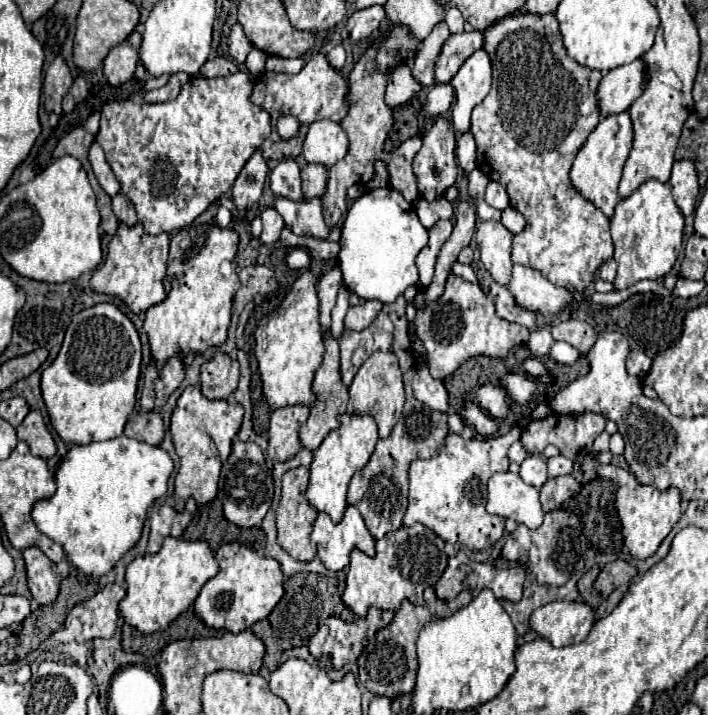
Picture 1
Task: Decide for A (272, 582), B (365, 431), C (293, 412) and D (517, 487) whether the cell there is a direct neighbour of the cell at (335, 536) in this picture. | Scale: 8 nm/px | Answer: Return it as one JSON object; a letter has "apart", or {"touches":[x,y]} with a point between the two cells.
{"A":"apart","B":{"touches":[330,516]},"C":"apart","D":"apart"}

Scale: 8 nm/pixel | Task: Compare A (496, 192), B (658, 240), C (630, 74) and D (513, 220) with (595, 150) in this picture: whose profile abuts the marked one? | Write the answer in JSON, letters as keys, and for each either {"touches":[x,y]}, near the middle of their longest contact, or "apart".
{"A":"apart","B":{"touches":[614,208]},"C":{"touches":[614,114]},"D":"apart"}

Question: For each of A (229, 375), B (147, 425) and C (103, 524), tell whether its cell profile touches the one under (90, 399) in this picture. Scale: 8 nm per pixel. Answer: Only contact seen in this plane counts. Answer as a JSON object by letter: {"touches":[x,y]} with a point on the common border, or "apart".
{"A":"apart","B":{"touches":[127,421]},"C":{"touches":[96,441]}}

